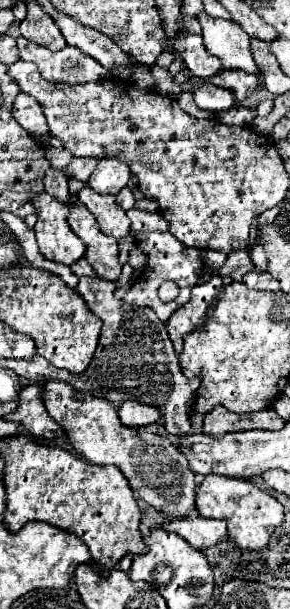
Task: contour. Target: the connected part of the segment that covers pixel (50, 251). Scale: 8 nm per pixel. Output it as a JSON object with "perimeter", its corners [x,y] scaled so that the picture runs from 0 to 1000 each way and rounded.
{"perimeter":[[[162,317],[121,320],[107,333],[128,343],[128,369],[114,376],[148,422],[224,435],[279,425],[293,415],[293,399],[279,399],[279,392],[252,386],[231,366],[238,337],[190,330]]]}

